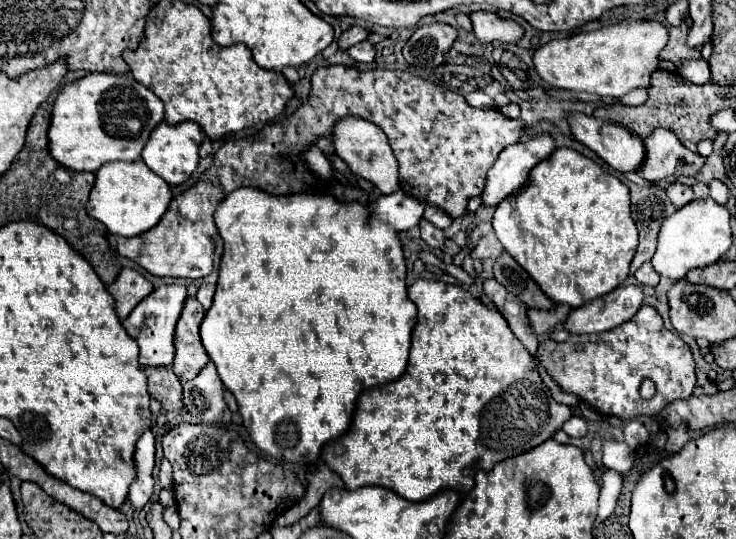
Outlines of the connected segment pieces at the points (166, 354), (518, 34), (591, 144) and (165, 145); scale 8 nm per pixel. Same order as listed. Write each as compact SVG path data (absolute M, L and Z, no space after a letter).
M161 285L155 289L149 297L145 297L133 311L131 315L123 321L125 331L137 341L139 345L139 365L141 367L163 367L173 363L173 333L177 319L181 315L181 309L187 299L187 289L183 285Z
M473 11L471 15L473 35L481 43L515 43L523 37L521 25L517 25L513 19L503 19L489 11Z
M569 113L567 115L567 123L571 127L573 137L583 143L585 147L589 147L593 153L597 153L607 165L611 165L613 169L625 173L625 171L637 171L637 167L641 165L641 161L645 159L645 147L643 141L635 135L629 133L625 127L615 125L615 123L607 123L603 119L597 117L589 117L583 113Z
M163 121L149 135L149 141L143 147L141 159L145 161L145 165L153 173L163 177L169 185L179 185L185 179L189 179L189 175L197 169L197 165L199 165L199 145L201 145L203 137L205 135L203 135L201 127L197 127L193 121L183 121L183 123L177 123L177 125L169 125L169 123Z

